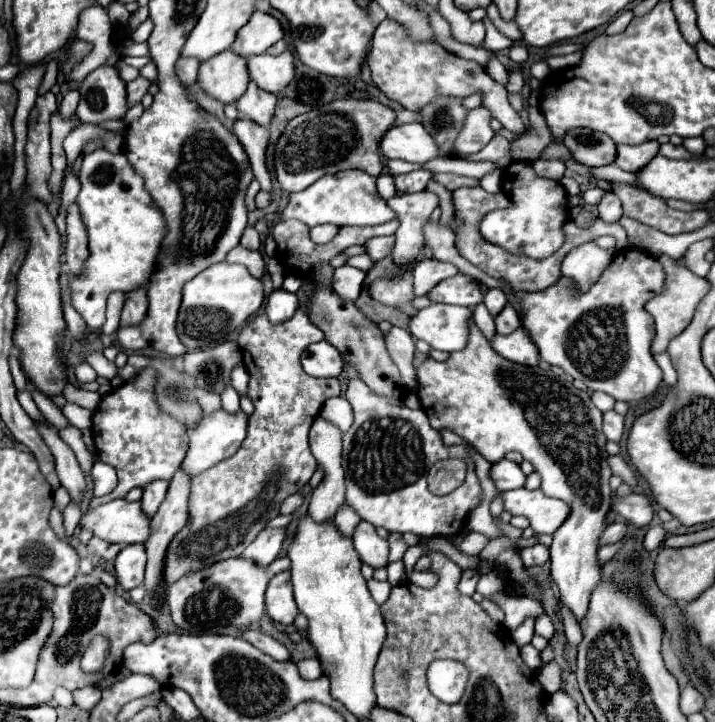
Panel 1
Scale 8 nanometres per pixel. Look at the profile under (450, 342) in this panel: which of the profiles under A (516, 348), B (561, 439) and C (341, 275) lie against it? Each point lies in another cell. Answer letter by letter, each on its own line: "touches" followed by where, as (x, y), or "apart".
A: apart
B: touches (466, 338)
C: apart

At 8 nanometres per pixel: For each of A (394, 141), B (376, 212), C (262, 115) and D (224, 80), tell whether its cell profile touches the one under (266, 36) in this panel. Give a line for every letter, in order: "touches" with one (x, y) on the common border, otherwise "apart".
A: apart
B: apart
C: apart
D: touches (238, 53)

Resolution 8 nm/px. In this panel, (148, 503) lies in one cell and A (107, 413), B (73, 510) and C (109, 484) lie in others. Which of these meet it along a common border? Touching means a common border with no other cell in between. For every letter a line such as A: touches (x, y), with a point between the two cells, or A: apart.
A: touches (156, 480)
B: apart
C: apart

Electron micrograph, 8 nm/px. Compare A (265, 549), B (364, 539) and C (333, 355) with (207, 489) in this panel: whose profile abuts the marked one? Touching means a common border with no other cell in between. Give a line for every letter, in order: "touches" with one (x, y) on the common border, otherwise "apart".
A: touches (252, 540)
B: apart
C: touches (308, 373)

